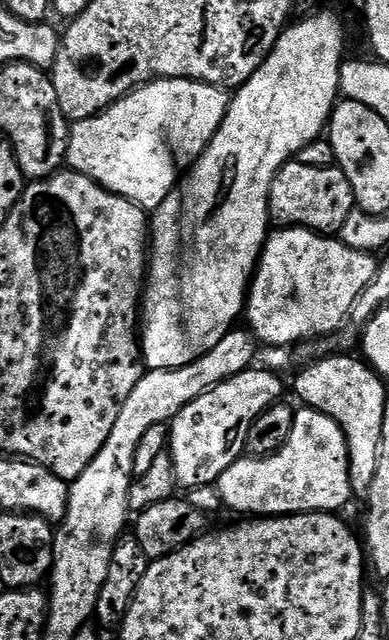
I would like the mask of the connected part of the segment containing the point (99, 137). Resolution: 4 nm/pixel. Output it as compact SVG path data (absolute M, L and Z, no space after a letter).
M153 80L150 84L142 84L99 115L78 120L72 125L69 133L68 167L91 178L96 184L101 184L109 192L135 202L140 208L155 210L179 183L177 152L169 144L189 139L190 157L200 156L219 130L229 109L230 99L230 93L224 87L203 84L199 80Z

